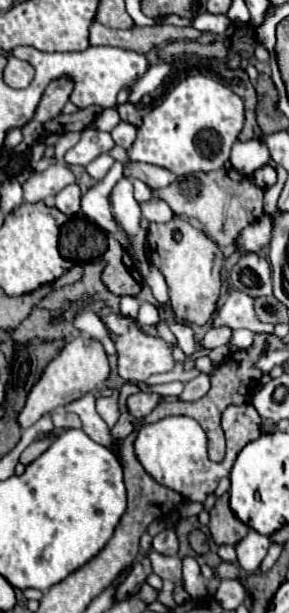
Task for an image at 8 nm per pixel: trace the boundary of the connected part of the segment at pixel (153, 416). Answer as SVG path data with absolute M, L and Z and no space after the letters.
M258 333L256 335L256 341L250 349L242 349L242 351L236 351L236 353L230 353L228 359L210 375L210 381L212 381L212 389L198 401L192 401L192 403L160 403L148 417L144 417L144 423L152 423L152 421L158 421L162 417L168 417L168 415L186 415L186 417L192 417L200 423L200 427L204 429L208 441L210 441L210 451L208 451L208 457L212 461L222 461L224 459L224 431L220 427L220 415L222 411L228 407L228 405L242 405L246 403L254 383L262 377L262 373L258 369L254 369L254 363L256 359L260 357L262 349L264 349L264 339L266 335L264 333Z

